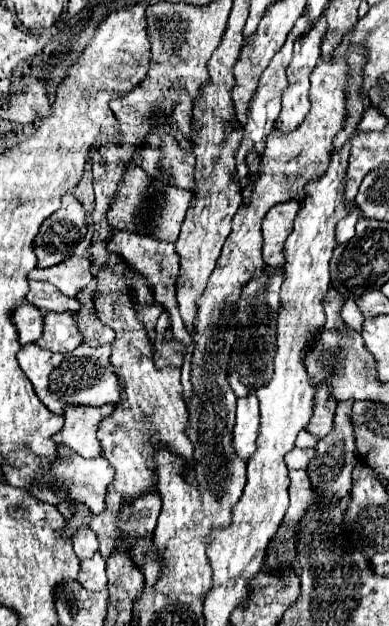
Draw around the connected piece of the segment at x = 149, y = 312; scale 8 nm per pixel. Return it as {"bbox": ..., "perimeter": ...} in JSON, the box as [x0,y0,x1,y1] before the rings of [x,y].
{"bbox":[139,304,163,342],"perimeter":[[[151,304],[151,306],[139,306],[139,320],[143,326],[147,326],[147,334],[151,334],[151,342],[155,340],[155,322],[163,314],[163,306]]]}

